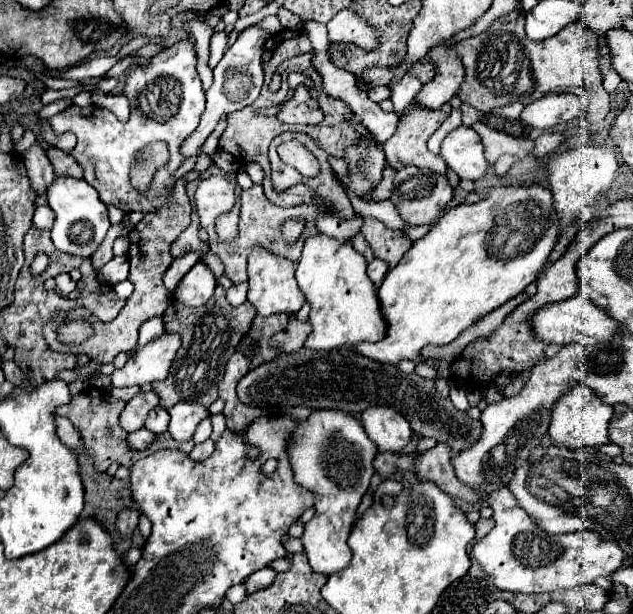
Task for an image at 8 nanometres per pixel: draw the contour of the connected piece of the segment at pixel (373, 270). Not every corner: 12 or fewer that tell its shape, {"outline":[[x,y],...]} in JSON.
{"outline":[[380,259],[368,265],[368,277],[376,287],[382,283],[388,265]]}

